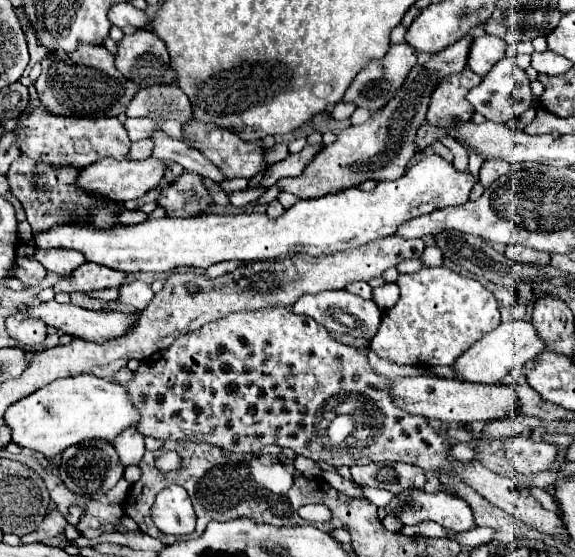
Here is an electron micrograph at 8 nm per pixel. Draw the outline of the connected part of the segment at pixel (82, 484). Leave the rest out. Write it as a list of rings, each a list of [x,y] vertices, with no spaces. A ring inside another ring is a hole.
[[[90,441],[90,443],[74,445],[62,453],[60,479],[72,493],[80,497],[100,499],[108,489],[112,489],[118,483],[118,479],[122,479],[122,473],[124,473],[124,465],[120,463],[114,445],[106,441]]]

